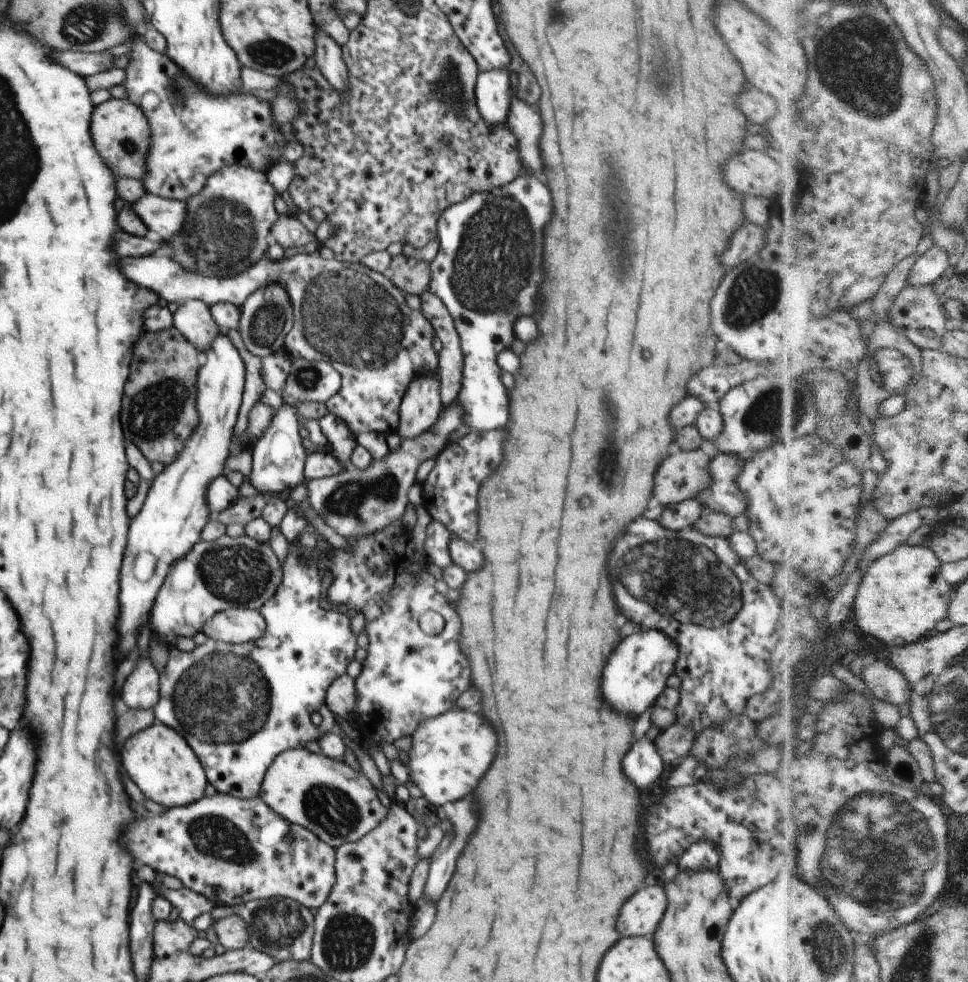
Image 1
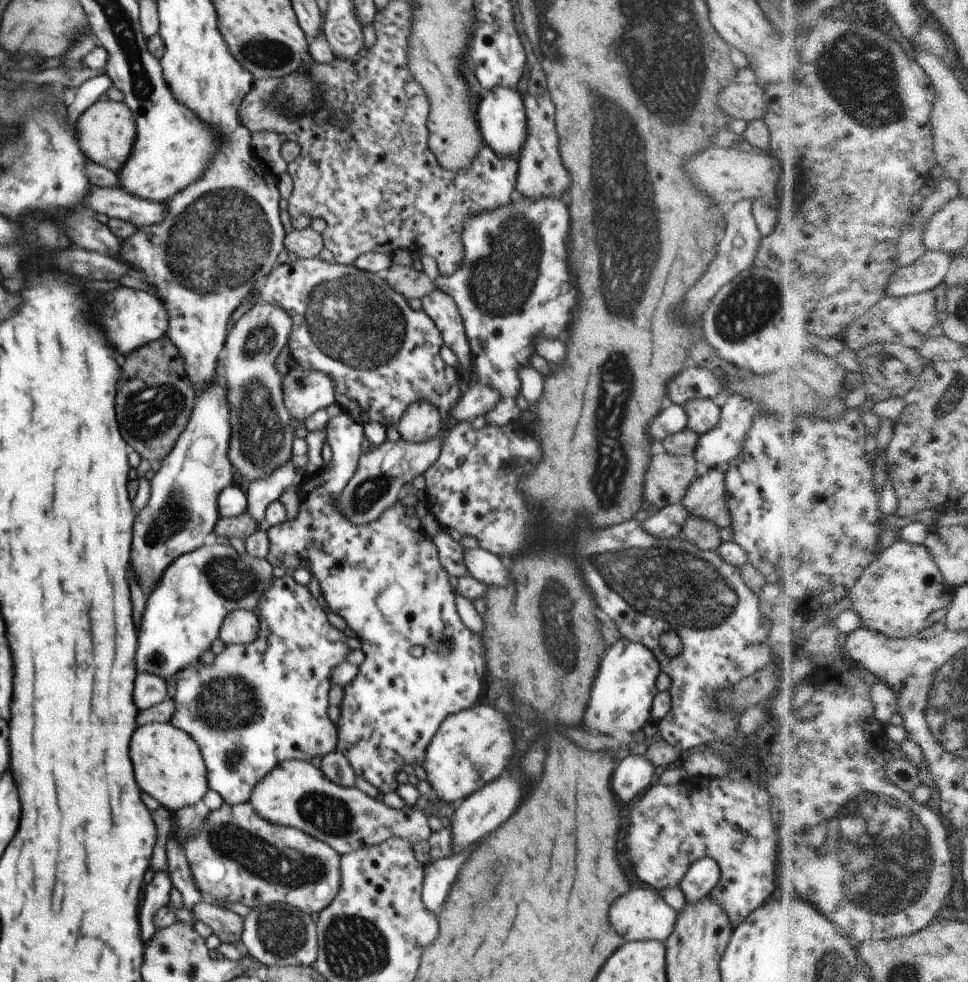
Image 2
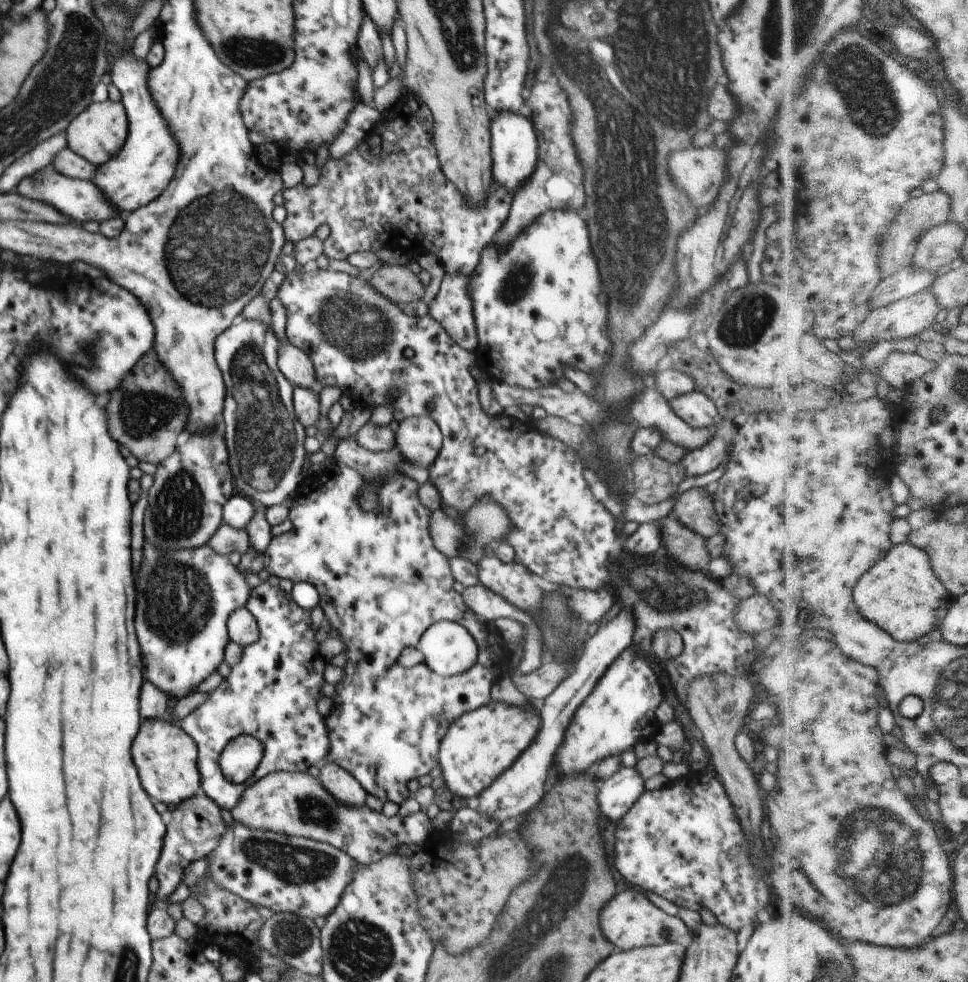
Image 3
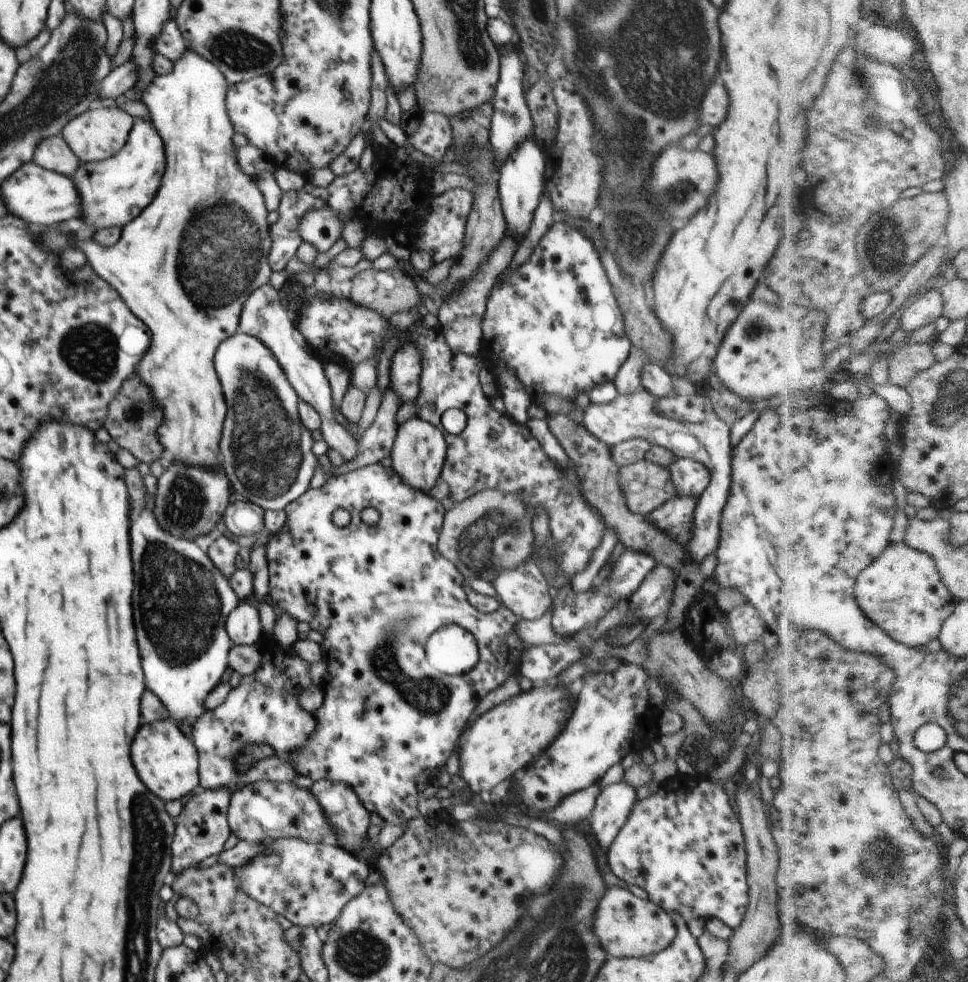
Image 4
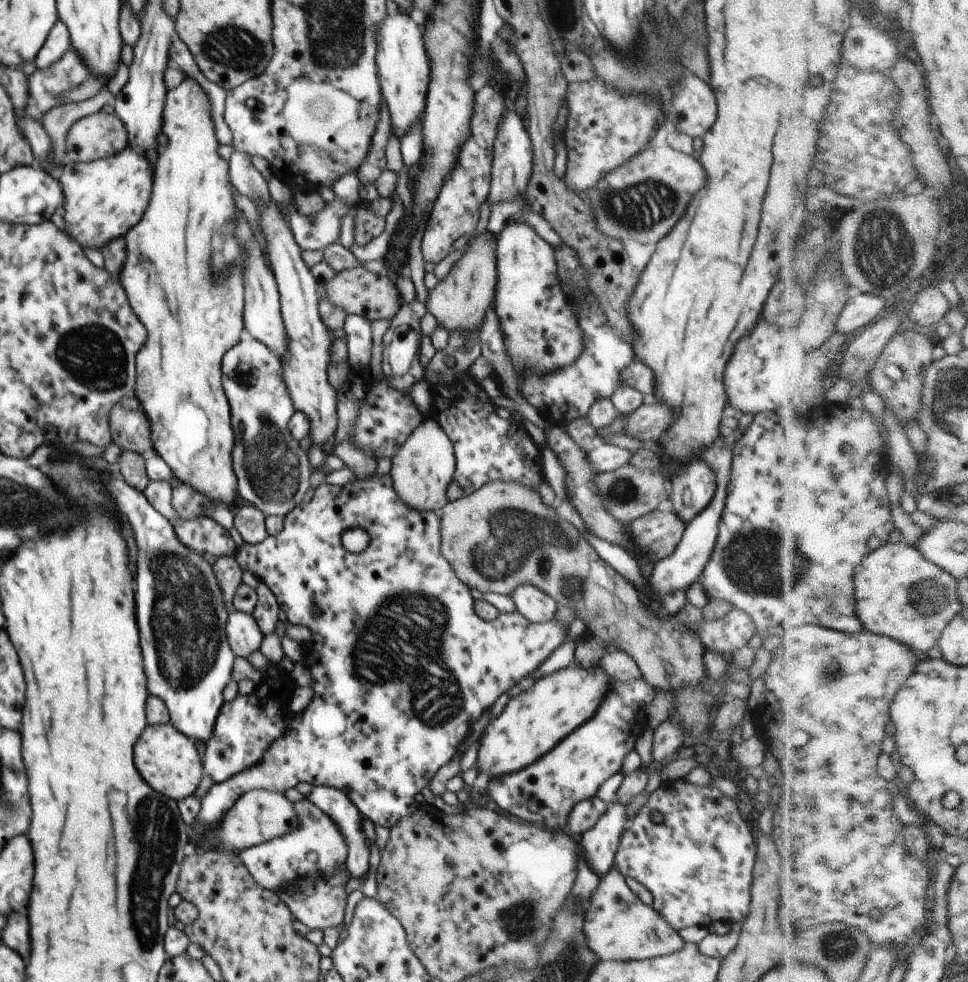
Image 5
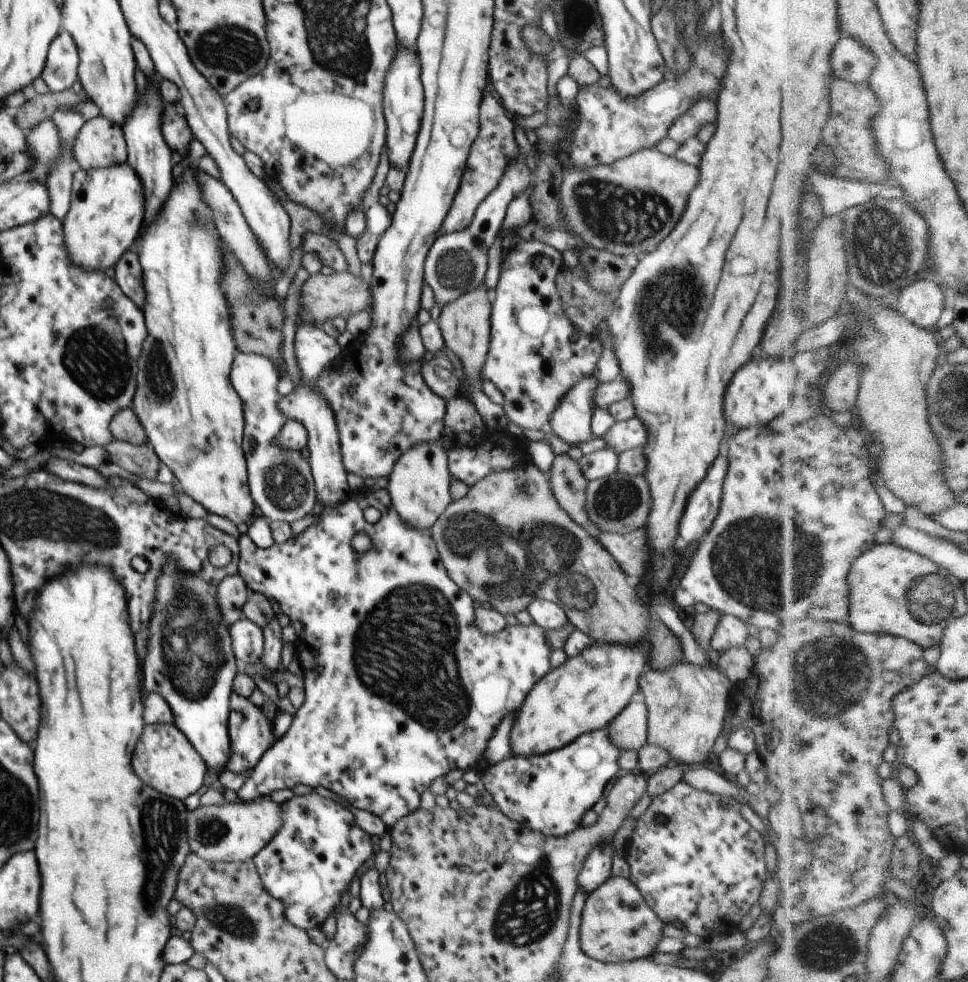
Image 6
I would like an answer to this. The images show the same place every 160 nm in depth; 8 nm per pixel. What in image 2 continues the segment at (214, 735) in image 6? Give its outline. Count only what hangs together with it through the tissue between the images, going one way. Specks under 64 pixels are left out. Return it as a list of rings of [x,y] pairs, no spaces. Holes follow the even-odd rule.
[[[222,544],[202,545],[192,552],[179,556],[172,565],[165,568],[158,588],[148,594],[146,608],[142,614],[140,630],[138,630],[138,652],[136,652],[136,666],[138,672],[150,672],[151,675],[170,679],[180,670],[184,670],[198,661],[200,656],[211,650],[212,643],[220,638],[220,630],[225,615],[229,612],[246,609],[253,611],[257,608],[262,593],[271,585],[271,562],[266,559],[257,559],[245,553],[239,557],[232,546]]]

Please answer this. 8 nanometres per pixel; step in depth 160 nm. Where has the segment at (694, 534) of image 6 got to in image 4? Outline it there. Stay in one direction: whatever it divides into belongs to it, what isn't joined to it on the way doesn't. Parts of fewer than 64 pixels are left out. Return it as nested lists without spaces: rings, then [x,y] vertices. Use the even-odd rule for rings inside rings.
[[[675,457],[666,470],[671,476],[676,496],[680,497],[692,497],[698,500],[711,481],[710,471],[692,459]]]

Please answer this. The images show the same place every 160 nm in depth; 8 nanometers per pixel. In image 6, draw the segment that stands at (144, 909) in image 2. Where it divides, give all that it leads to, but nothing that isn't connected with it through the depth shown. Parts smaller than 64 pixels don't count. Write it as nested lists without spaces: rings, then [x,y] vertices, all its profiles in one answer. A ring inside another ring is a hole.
[[[364,487],[358,492],[351,492],[347,500],[336,507],[324,507],[319,518],[314,520],[298,538],[292,537],[284,544],[275,542],[270,548],[263,549],[256,546],[248,535],[241,535],[238,568],[247,588],[251,592],[263,594],[267,599],[278,602],[283,612],[283,620],[294,626],[298,634],[294,646],[297,659],[304,668],[302,679],[304,682],[301,685],[305,689],[305,700],[293,716],[287,733],[276,740],[262,755],[251,771],[252,774],[248,774],[245,784],[237,792],[240,800],[244,802],[268,797],[271,792],[281,788],[292,789],[297,784],[306,784],[312,788],[323,786],[343,796],[354,808],[368,810],[379,816],[390,830],[402,817],[413,813],[420,806],[420,795],[424,790],[428,790],[433,780],[446,776],[454,769],[464,772],[476,770],[478,762],[484,756],[486,745],[496,733],[500,722],[508,714],[514,713],[516,716],[516,710],[520,710],[532,687],[551,670],[549,656],[552,651],[546,643],[545,630],[536,623],[508,625],[495,635],[481,633],[475,623],[474,600],[449,577],[431,531],[409,527],[396,512],[386,489],[373,490]],[[368,506],[374,506],[380,511],[380,519],[374,524],[364,519],[364,508]],[[358,533],[366,533],[372,541],[370,550],[364,554],[352,548],[352,539]]]

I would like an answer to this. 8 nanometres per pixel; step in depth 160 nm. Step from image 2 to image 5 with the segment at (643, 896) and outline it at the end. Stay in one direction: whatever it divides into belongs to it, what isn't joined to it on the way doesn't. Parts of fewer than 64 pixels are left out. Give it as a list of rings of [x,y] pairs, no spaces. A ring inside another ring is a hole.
[[[616,867],[599,880],[586,908],[582,929],[597,960],[641,961],[678,952],[685,945],[665,918],[640,899],[638,888],[626,880]]]

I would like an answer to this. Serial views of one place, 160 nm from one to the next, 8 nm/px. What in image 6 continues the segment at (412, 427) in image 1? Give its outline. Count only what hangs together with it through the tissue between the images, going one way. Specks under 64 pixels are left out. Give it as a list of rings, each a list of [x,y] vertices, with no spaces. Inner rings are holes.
[[[440,438],[435,443],[414,445],[396,461],[388,477],[387,491],[396,512],[409,527],[430,530],[438,517],[454,501],[449,489],[453,476],[450,474],[447,454]]]

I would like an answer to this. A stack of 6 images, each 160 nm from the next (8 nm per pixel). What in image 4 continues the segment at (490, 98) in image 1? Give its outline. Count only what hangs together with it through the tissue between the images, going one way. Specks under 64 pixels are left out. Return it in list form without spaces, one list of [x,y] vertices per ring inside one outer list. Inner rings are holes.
[[[534,138],[527,139],[524,143],[515,147],[515,150],[500,167],[497,190],[501,200],[503,217],[507,224],[505,231],[508,235],[513,235],[518,239],[518,246],[531,227],[536,207],[545,191],[546,178],[544,172],[546,172],[544,156],[536,145]]]

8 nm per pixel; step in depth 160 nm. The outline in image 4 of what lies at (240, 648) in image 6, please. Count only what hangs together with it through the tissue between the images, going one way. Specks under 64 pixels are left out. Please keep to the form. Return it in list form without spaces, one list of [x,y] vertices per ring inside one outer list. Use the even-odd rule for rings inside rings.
[[[240,602],[228,615],[225,625],[234,645],[259,644],[262,639],[258,609],[252,602]]]

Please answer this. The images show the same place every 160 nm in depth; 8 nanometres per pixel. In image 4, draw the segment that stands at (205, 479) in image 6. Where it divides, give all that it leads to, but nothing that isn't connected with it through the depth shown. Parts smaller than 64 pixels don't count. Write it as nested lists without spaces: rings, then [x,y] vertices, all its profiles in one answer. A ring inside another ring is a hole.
[[[187,51],[184,56],[174,63],[172,72],[167,75],[156,75],[153,81],[147,86],[147,89],[141,96],[143,102],[150,112],[151,122],[154,122],[154,128],[158,130],[162,142],[164,142],[164,150],[166,150],[166,172],[162,178],[162,186],[156,194],[156,198],[152,200],[152,204],[144,209],[142,214],[139,214],[134,222],[129,222],[121,229],[121,237],[119,241],[111,247],[105,247],[97,243],[93,238],[88,241],[80,241],[76,235],[68,235],[63,231],[58,231],[57,228],[38,228],[39,245],[47,251],[52,251],[56,254],[62,254],[67,249],[68,245],[72,245],[81,251],[87,258],[87,263],[108,283],[113,286],[126,302],[126,306],[130,306],[130,312],[136,318],[140,318],[152,332],[152,344],[148,348],[148,352],[144,354],[142,360],[136,367],[136,374],[142,378],[142,382],[146,382],[146,386],[150,386],[152,396],[156,398],[156,402],[162,409],[163,417],[162,424],[157,428],[157,437],[161,445],[172,454],[172,458],[176,463],[182,463],[191,467],[200,467],[203,469],[218,469],[221,466],[218,442],[220,442],[220,434],[222,434],[222,422],[225,421],[227,404],[222,394],[222,386],[220,380],[217,379],[216,369],[214,366],[214,355],[218,346],[222,344],[227,338],[234,336],[237,332],[243,304],[245,300],[263,284],[270,280],[270,275],[273,270],[269,265],[269,250],[271,249],[271,240],[269,237],[269,224],[266,221],[268,212],[266,205],[264,205],[264,196],[256,187],[255,180],[248,178],[241,166],[238,164],[235,147],[232,142],[235,130],[230,122],[228,111],[226,110],[226,95],[229,92],[229,82],[224,78],[224,75],[216,66],[209,60],[202,58],[194,51]]]

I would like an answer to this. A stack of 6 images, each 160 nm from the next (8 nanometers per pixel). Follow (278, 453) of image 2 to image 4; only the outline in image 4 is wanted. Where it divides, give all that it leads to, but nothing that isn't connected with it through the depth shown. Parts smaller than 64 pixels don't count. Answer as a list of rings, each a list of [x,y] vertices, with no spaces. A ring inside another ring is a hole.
[[[234,333],[214,355],[228,416],[220,442],[220,468],[230,487],[265,511],[281,511],[310,488],[318,459],[312,452],[311,432],[301,424],[297,392],[273,352],[252,335]]]

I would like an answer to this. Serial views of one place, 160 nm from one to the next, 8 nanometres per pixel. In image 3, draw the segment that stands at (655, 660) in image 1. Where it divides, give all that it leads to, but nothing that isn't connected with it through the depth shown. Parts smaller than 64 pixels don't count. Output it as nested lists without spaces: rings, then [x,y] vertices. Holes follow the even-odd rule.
[[[633,646],[623,650],[599,678],[584,704],[576,710],[562,748],[558,748],[554,768],[562,774],[580,774],[602,758],[620,756],[622,752],[632,750],[638,742],[653,740],[662,727],[655,712],[663,700],[659,678],[648,662]]]

